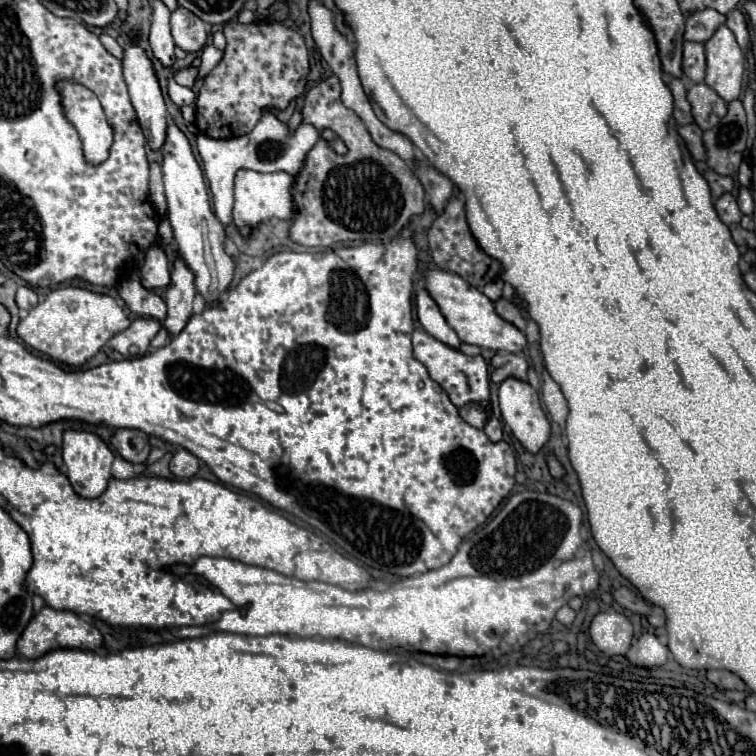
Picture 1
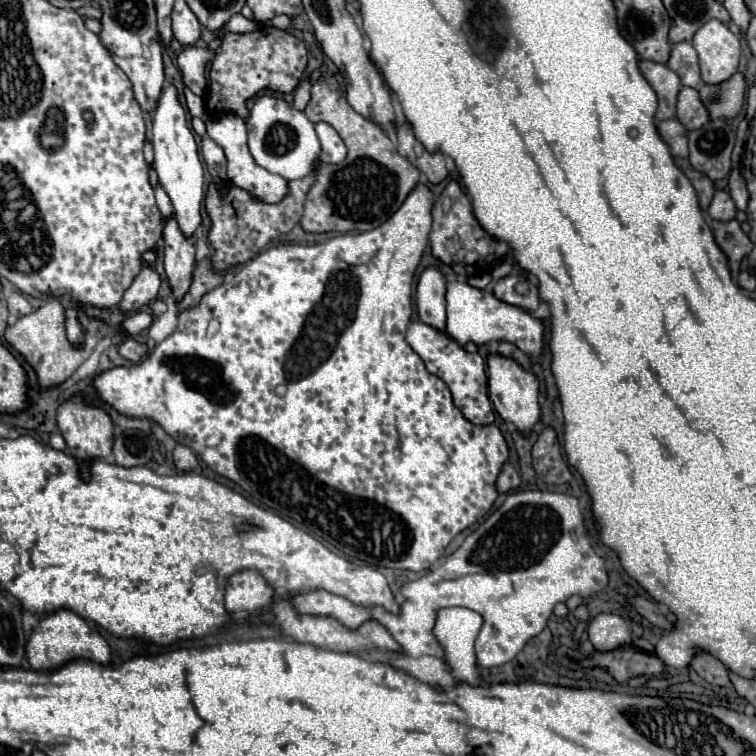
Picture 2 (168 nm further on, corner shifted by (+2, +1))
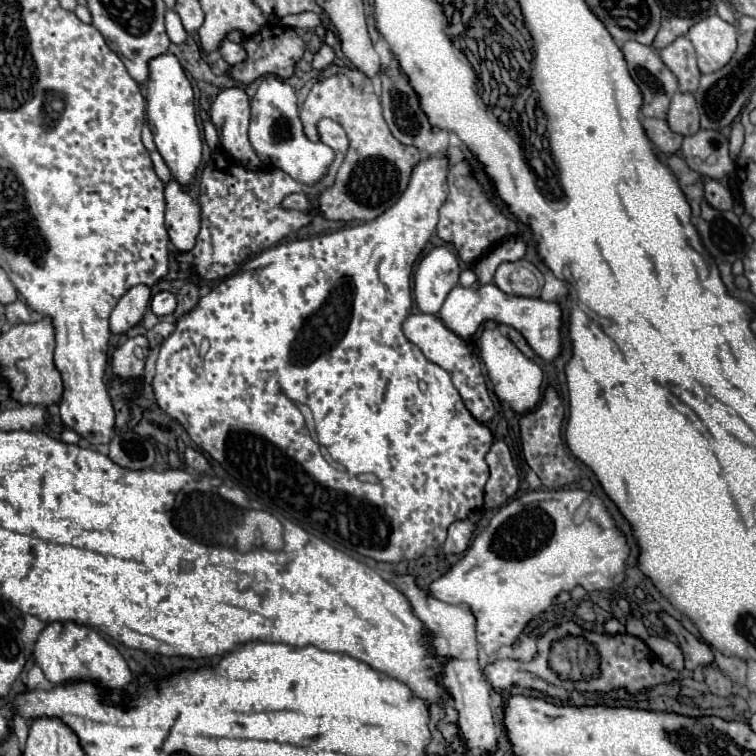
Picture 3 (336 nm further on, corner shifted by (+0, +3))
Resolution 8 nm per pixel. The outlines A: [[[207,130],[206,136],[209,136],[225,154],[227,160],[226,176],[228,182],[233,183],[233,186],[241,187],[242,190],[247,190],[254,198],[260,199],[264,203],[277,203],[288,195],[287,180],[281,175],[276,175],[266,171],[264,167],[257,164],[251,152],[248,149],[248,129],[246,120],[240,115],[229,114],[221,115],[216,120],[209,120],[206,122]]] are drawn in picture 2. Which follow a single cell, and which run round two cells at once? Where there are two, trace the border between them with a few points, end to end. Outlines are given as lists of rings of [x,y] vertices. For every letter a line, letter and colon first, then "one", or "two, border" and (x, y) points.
A: one

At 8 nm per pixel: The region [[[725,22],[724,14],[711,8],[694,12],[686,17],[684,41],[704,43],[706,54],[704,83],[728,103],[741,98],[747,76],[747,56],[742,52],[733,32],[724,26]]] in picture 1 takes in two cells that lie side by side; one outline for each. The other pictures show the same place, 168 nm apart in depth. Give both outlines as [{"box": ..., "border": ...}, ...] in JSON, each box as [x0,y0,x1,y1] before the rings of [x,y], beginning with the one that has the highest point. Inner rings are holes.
[{"box":[684,8,726,42],"border":[[[707,8],[697,11],[686,17],[684,41],[707,42],[715,34],[719,26],[724,25],[726,17],[716,10]]]},{"box":[704,25,747,103],"border":[[[721,25],[712,38],[704,42],[704,46],[704,83],[727,103],[740,99],[747,76],[747,56],[742,52],[733,32]]]}]

